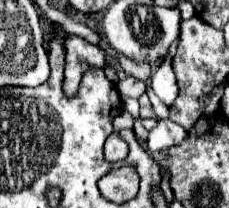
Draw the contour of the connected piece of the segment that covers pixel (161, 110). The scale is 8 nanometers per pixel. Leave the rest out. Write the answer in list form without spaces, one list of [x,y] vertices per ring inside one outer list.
[[[150,86],[146,88],[146,94],[148,94],[150,102],[152,102],[152,108],[156,112],[156,118],[168,118],[168,106],[164,102],[160,102],[160,98],[154,94],[154,90]]]

